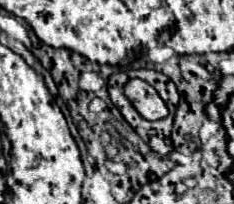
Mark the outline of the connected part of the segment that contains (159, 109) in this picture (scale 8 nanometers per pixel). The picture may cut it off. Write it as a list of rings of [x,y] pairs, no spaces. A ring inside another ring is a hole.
[[[130,80],[124,86],[126,96],[130,98],[132,106],[144,116],[146,120],[160,120],[168,116],[166,102],[156,94],[156,88],[144,80]]]

